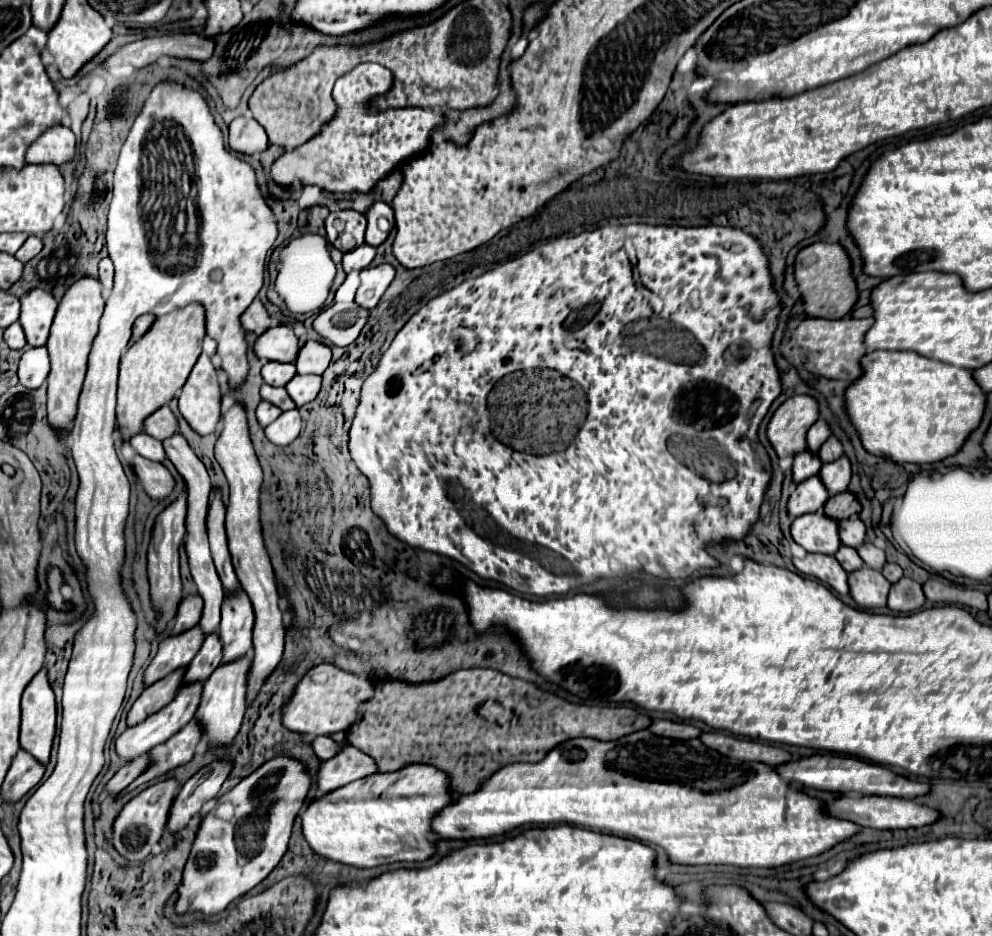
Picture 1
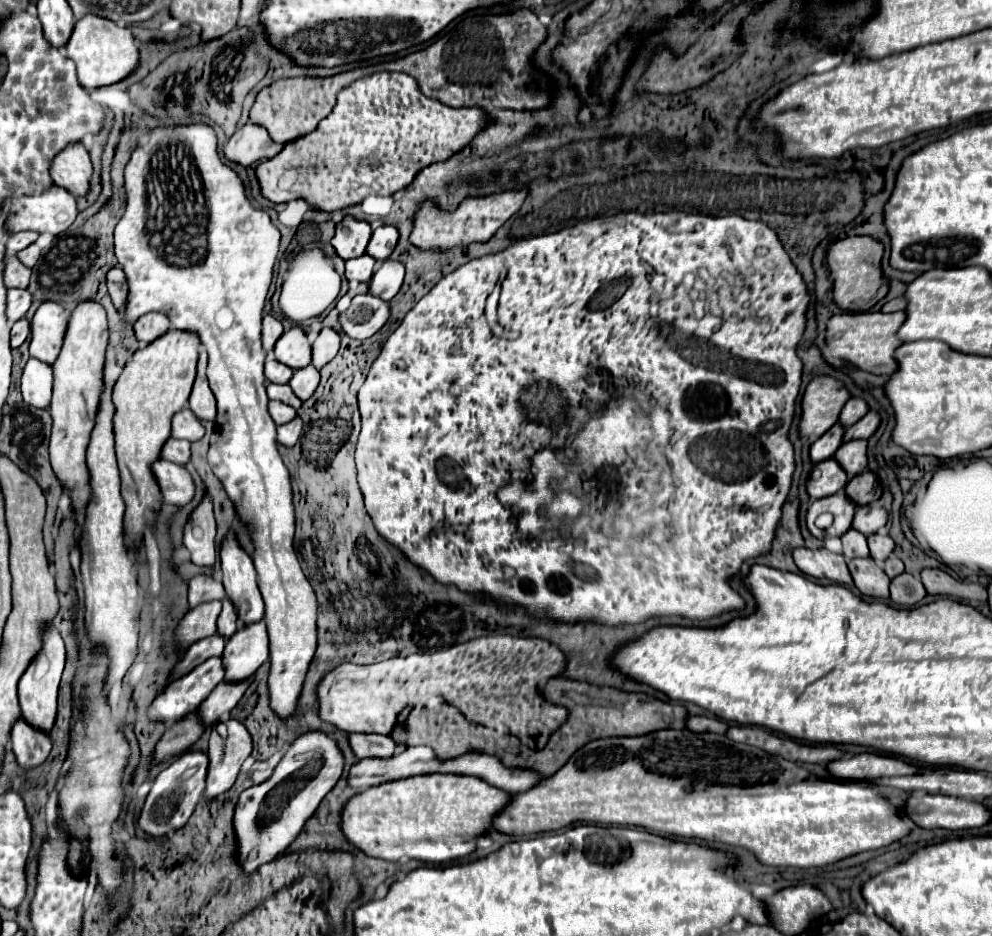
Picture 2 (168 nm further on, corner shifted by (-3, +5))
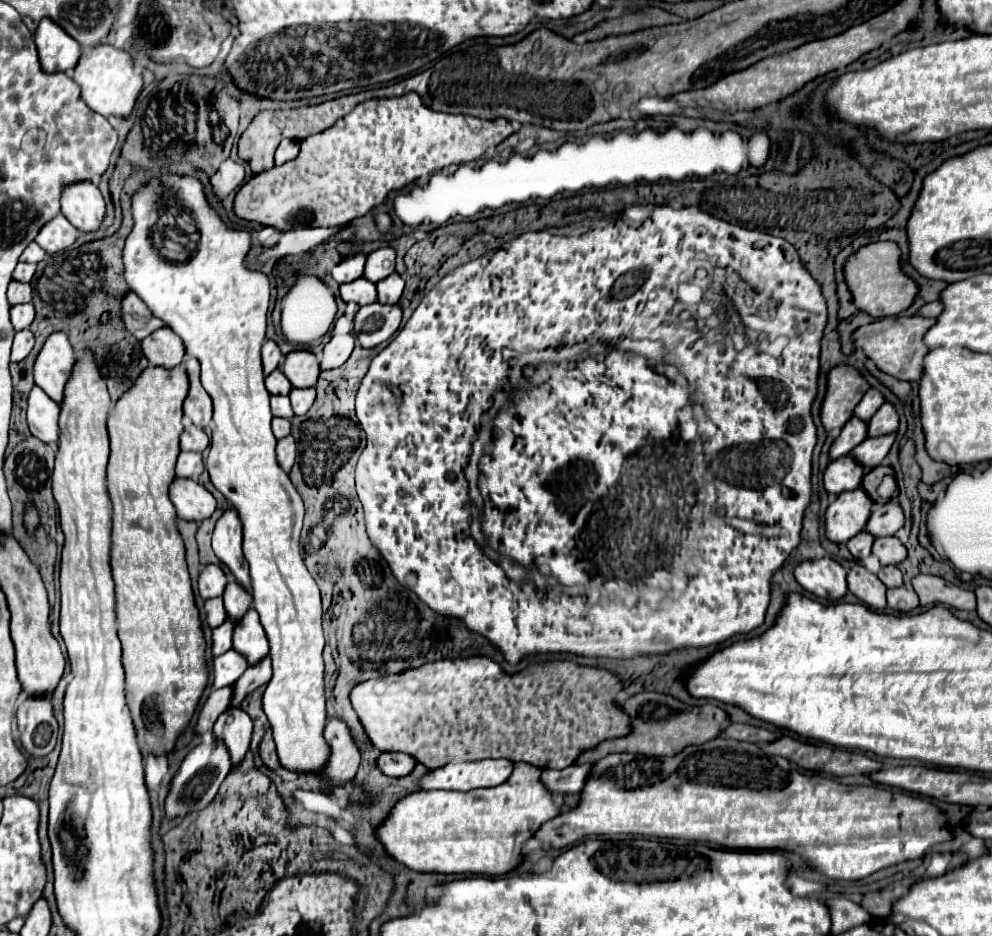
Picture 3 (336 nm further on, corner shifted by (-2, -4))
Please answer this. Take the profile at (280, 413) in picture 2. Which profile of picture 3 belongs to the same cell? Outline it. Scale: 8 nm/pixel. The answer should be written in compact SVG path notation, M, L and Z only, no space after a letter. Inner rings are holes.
M274 418L272 420L272 432L274 432L274 436L278 440L288 436L290 434L290 420L286 420L286 418Z

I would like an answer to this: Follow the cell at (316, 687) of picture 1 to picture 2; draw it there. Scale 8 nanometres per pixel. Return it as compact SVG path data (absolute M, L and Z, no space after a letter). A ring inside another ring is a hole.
M481 637L473 639L437 653L427 655L409 655L387 659L375 665L355 665L355 663L339 663L329 673L325 673L317 685L317 703L319 703L319 719L335 725L347 733L381 733L387 735L397 715L403 707L425 705L429 699L443 699L455 705L469 721L481 723L491 729L505 729L519 737L527 747L537 749L545 735L545 741L551 729L557 729L561 721L565 721L565 711L557 709L557 705L547 703L541 693L537 693L537 683L557 677L563 673L563 653L549 641L539 637Z

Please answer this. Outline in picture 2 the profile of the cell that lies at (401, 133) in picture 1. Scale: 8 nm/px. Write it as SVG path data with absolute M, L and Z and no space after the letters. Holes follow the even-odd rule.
M379 71L341 89L337 95L337 105L325 119L319 121L317 129L287 143L273 159L263 161L257 167L257 177L263 195L273 203L307 199L315 209L335 211L353 203L361 203L369 195L397 193L413 181L419 169L445 161L449 155L463 149L473 139L473 135L483 129L485 121L487 117L481 109L455 109L421 95L415 79L407 73Z

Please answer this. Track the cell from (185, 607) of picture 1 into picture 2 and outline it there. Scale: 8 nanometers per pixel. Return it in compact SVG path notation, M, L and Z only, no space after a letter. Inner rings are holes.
M197 575L189 581L189 609L195 609L201 603L209 601L223 601L225 599L225 589L219 581L207 575Z

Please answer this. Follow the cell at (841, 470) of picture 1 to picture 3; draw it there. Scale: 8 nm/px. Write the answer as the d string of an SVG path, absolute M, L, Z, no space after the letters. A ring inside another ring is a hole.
M896 432L892 434L884 434L878 438L866 438L856 450L852 450L852 456L862 462L862 466L866 470L876 468L878 464L882 464L882 460L886 458L886 454L890 452L892 444L896 440Z

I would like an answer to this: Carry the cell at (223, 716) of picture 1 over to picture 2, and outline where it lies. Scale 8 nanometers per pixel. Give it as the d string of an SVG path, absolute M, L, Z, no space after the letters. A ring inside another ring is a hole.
M265 623L239 629L227 643L221 655L227 683L241 683L249 679L269 657L269 639Z

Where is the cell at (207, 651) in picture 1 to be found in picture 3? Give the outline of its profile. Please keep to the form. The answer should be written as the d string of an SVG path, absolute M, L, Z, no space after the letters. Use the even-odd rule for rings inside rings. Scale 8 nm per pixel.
M232 580L232 582L226 584L224 606L226 606L228 616L240 620L248 612L250 604L252 604L252 594L242 584L238 584L236 580Z

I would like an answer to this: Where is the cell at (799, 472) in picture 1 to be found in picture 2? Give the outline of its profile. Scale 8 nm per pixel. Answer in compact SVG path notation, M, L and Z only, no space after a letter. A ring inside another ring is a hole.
M833 425L827 433L823 433L811 447L809 447L809 457L813 463L819 463L819 461L825 461L829 457L835 455L835 451L839 449L841 445L841 431L845 431L843 427L839 425Z

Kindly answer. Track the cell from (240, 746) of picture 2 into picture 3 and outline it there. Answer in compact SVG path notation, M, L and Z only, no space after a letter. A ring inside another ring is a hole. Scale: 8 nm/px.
M228 708L220 714L220 718L214 724L214 736L224 740L232 762L240 762L244 758L246 750L250 748L250 736L252 736L252 720L242 708Z

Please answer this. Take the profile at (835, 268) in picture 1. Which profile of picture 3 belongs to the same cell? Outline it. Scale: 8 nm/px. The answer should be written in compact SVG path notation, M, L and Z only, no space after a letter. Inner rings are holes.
M874 242L860 248L844 266L848 288L852 290L856 306L874 318L896 316L912 306L918 296L918 284L900 268L900 248L896 242Z

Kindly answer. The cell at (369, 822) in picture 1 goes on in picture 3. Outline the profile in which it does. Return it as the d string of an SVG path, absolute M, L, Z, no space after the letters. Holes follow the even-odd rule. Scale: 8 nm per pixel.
M514 764L510 778L494 788L472 792L448 792L448 790L420 790L402 798L390 818L378 828L378 838L386 852L416 872L440 872L440 874L484 874L502 876L518 868L524 860L522 846L536 834L536 830L562 812L562 806L554 802L554 794L540 780L542 770L530 764Z

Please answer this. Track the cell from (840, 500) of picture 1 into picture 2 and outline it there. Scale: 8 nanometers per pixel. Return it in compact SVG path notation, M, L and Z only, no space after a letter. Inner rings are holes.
M861 473L853 479L849 479L849 483L845 485L845 495L857 505L869 505L875 501L873 483L875 483L873 473Z

